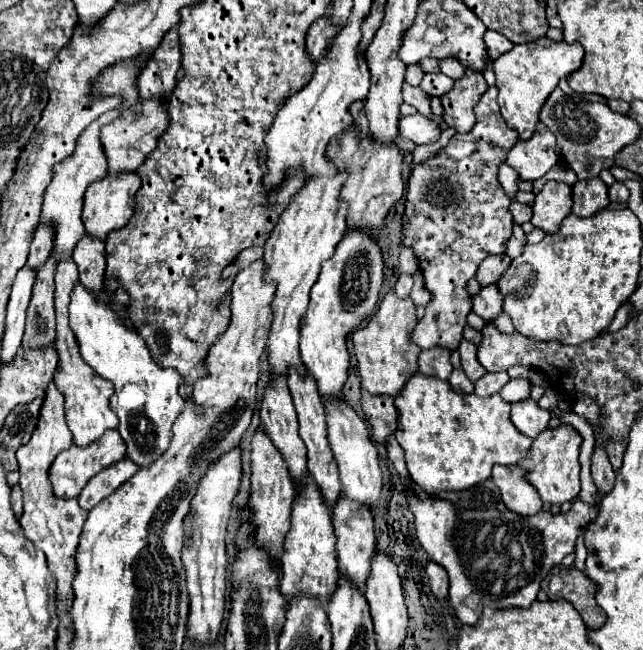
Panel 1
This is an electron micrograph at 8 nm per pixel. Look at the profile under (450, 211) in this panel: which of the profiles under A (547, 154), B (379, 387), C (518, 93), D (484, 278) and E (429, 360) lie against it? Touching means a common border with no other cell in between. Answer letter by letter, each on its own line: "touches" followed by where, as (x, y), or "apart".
A: touches (509, 149)
B: touches (411, 337)
C: touches (501, 113)
D: touches (484, 258)
E: touches (437, 347)

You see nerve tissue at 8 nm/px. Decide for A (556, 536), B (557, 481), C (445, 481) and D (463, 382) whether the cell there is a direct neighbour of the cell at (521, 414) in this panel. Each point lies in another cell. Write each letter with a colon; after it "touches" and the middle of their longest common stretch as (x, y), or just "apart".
A: apart
B: touches (540, 432)
C: touches (515, 425)
D: apart

